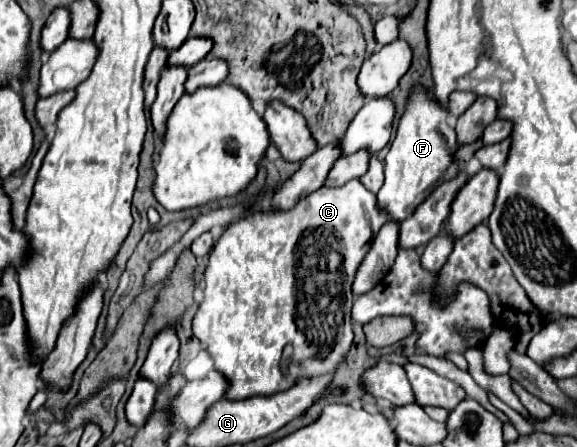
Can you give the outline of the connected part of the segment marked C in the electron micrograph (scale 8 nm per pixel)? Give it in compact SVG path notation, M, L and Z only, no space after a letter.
M349 180L345 186L339 188L319 188L317 192L311 192L307 198L299 200L291 210L287 212L277 212L277 210L269 210L269 212L257 212L251 214L247 218L241 218L239 222L233 222L223 236L219 238L219 242L213 246L211 254L209 254L209 264L205 270L205 298L193 318L193 334L205 344L209 356L215 362L215 370L219 374L225 376L227 380L227 390L225 390L225 400L243 400L243 398L251 398L251 396L269 396L275 392L281 392L285 388L291 388L297 378L301 374L307 376L325 376L325 374L333 374L335 368L345 360L347 352L353 346L353 330L351 330L351 306L353 306L353 280L355 280L355 272L359 268L359 264L363 262L365 254L371 248L371 240L375 238L375 234L379 232L379 228L387 222L387 212L383 212L377 204L377 196L373 192L369 192L361 180Z

